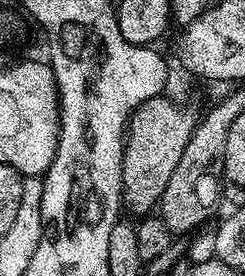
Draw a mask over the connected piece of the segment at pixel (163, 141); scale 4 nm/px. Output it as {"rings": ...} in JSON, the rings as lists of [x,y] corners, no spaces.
{"rings":[[[162,93],[137,106],[125,132],[121,202],[124,210],[136,217],[148,216],[149,210],[160,204],[163,189],[167,189],[167,181],[171,181],[171,173],[175,173],[175,165],[179,165],[179,157],[183,157],[183,149],[187,149],[199,122],[199,111],[191,104],[176,103],[167,96]]]}

